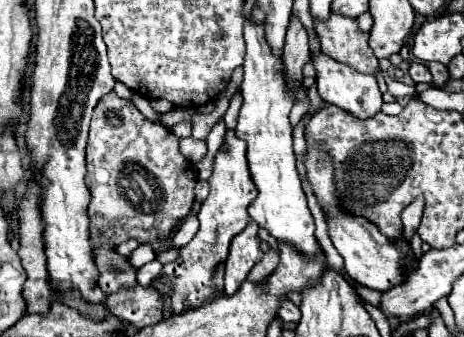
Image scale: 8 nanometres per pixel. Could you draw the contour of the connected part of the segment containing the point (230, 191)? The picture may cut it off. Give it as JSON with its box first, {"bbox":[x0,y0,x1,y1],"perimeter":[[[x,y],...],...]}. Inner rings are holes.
{"bbox":[151,131,255,315],"perimeter":[[[227,131],[225,135],[225,149],[219,149],[213,165],[213,175],[209,179],[211,193],[203,201],[199,211],[201,227],[197,235],[191,239],[189,245],[179,249],[179,259],[173,263],[163,265],[161,273],[151,281],[151,285],[163,295],[169,297],[171,313],[179,315],[189,309],[197,309],[205,303],[209,303],[213,297],[219,295],[217,285],[213,283],[215,265],[221,265],[227,259],[231,239],[239,235],[251,221],[247,207],[251,201],[255,201],[255,183],[251,181],[251,173],[247,169],[247,157],[245,157],[245,143],[235,137],[233,131]],[[165,277],[167,281],[161,281]]]}

